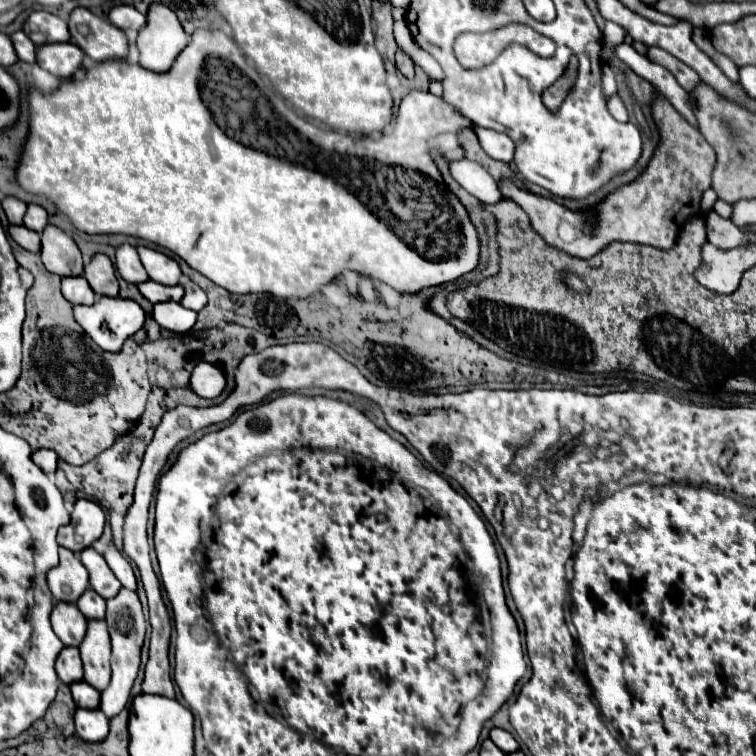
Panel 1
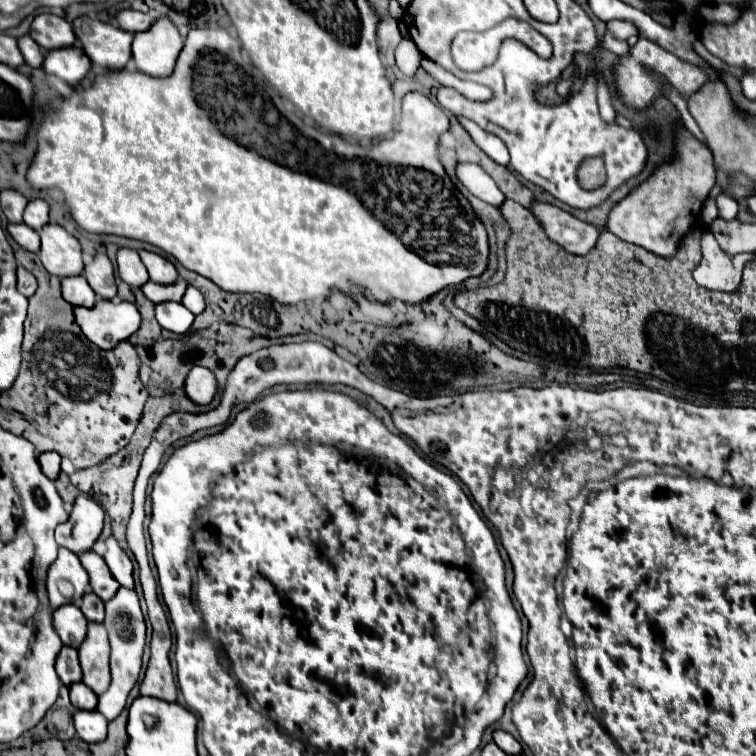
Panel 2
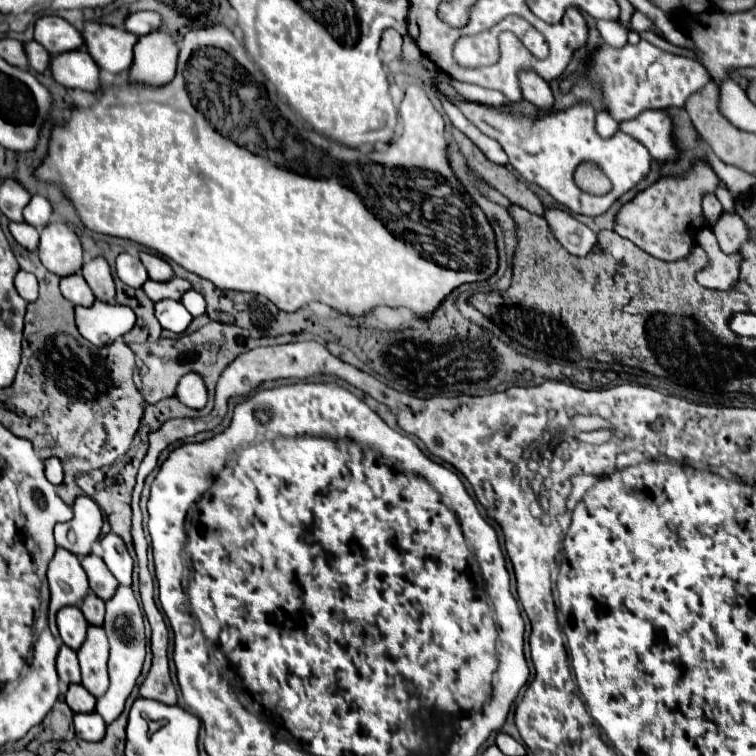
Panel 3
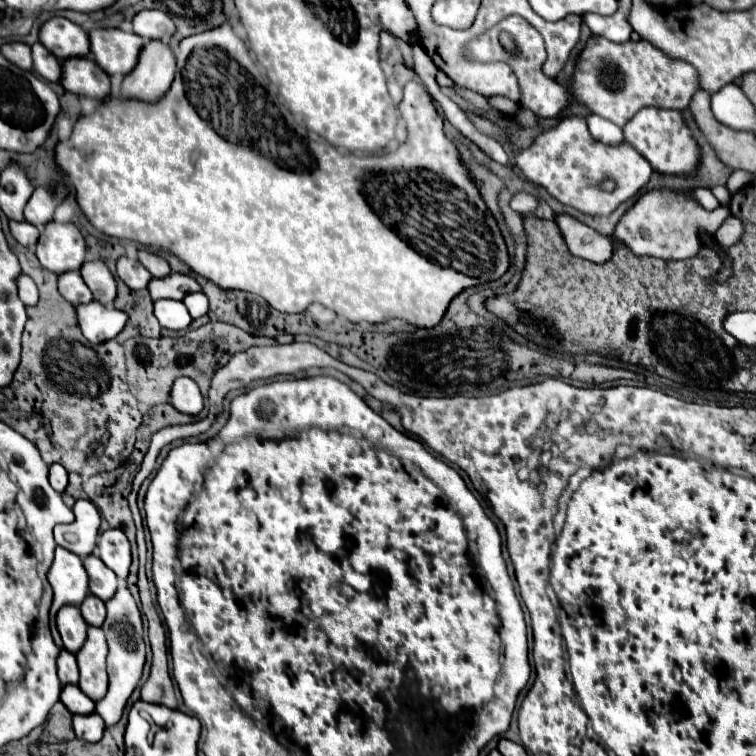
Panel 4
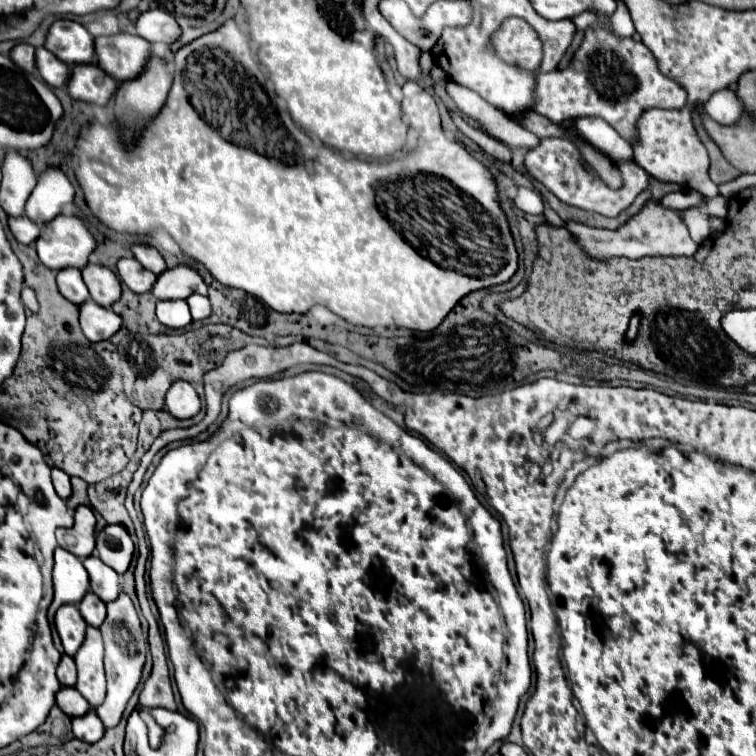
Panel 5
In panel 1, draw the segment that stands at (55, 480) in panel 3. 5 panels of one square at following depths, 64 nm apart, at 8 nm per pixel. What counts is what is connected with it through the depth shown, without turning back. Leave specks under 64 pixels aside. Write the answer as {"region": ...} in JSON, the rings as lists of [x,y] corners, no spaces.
{"region":[[[38,448],[38,450],[34,450],[34,454],[32,454],[32,462],[34,462],[34,464],[38,464],[44,472],[50,472],[50,470],[54,470],[54,468],[56,468],[58,456],[56,456],[56,452],[52,452],[52,450]]]}

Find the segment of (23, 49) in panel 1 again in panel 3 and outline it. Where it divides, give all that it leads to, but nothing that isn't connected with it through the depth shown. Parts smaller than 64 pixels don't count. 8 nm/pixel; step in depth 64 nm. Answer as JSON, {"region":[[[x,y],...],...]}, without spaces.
{"region":[[[26,42],[24,44],[24,50],[26,50],[26,56],[30,60],[30,68],[36,70],[36,72],[46,72],[48,70],[48,60],[50,60],[50,54],[38,44],[38,42]]]}

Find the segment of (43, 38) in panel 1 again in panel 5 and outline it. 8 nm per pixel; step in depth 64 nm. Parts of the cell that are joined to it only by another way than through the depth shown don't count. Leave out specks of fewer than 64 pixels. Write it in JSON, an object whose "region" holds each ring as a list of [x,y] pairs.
{"region":[[[56,20],[50,24],[44,44],[58,60],[74,64],[90,64],[94,58],[94,36],[78,22]]]}

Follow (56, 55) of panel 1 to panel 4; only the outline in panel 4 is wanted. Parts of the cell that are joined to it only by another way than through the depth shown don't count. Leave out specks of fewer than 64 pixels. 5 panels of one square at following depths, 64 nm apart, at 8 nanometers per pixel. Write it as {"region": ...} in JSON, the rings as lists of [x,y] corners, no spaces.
{"region":[[[66,58],[62,60],[60,84],[74,94],[84,94],[92,98],[106,98],[110,94],[108,74],[98,68],[90,58]]]}

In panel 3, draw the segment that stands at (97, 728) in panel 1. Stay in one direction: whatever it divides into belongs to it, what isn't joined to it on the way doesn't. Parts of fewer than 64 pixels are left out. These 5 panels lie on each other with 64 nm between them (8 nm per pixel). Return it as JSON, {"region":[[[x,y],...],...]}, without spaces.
{"region":[[[96,712],[74,714],[74,728],[76,728],[76,736],[88,742],[100,742],[106,734],[106,722]]]}

